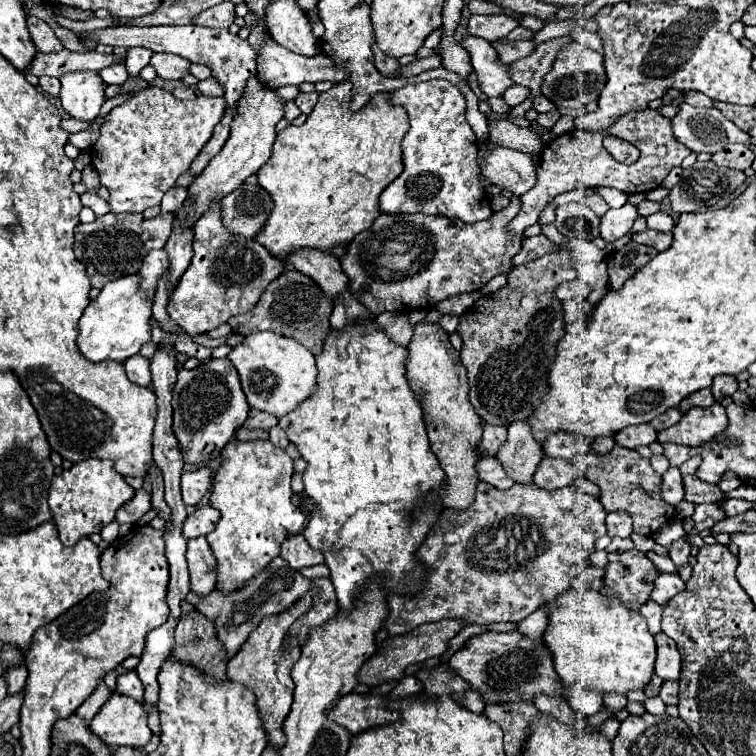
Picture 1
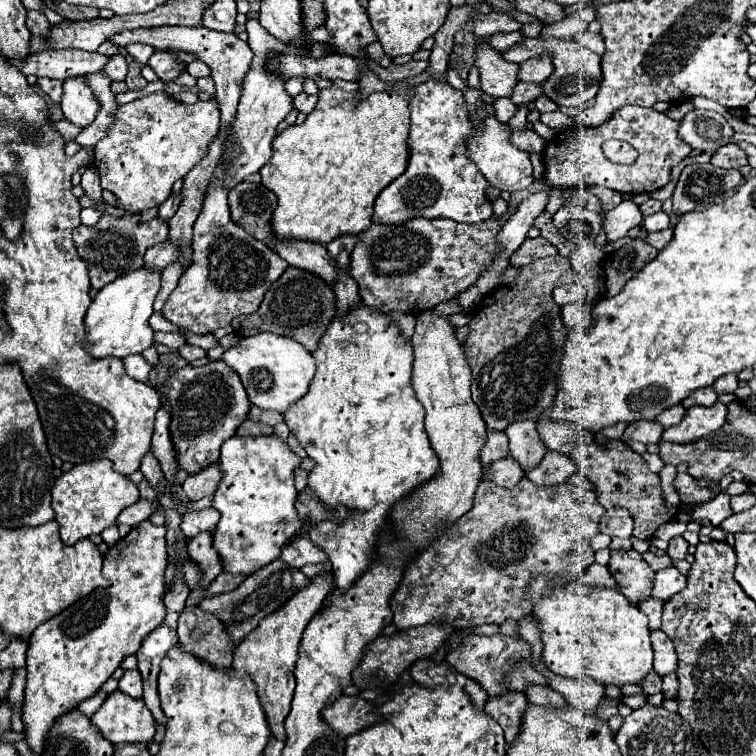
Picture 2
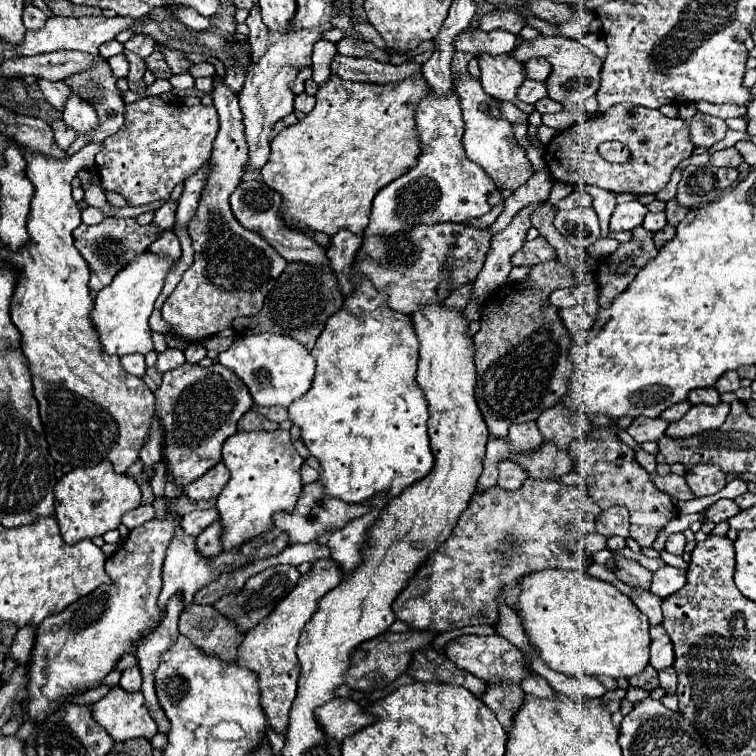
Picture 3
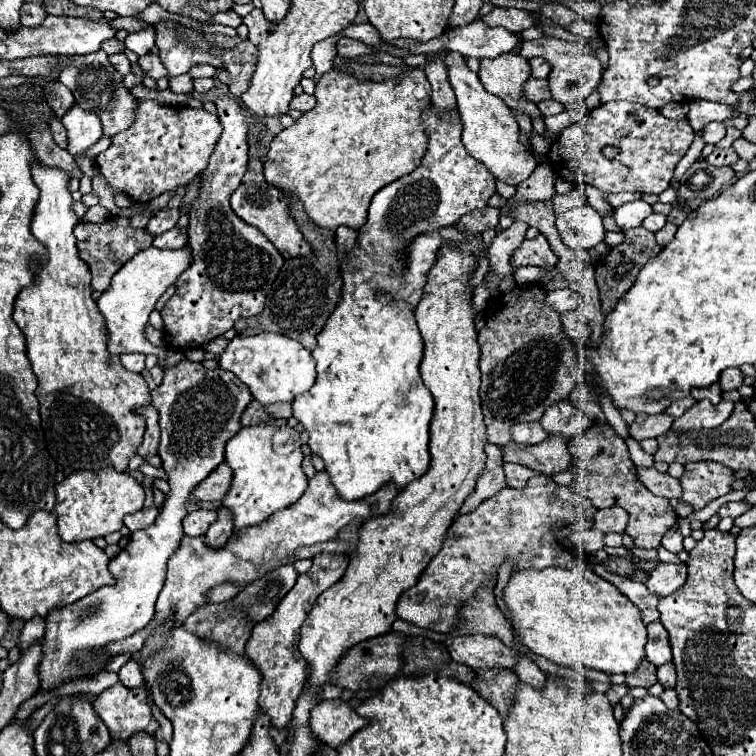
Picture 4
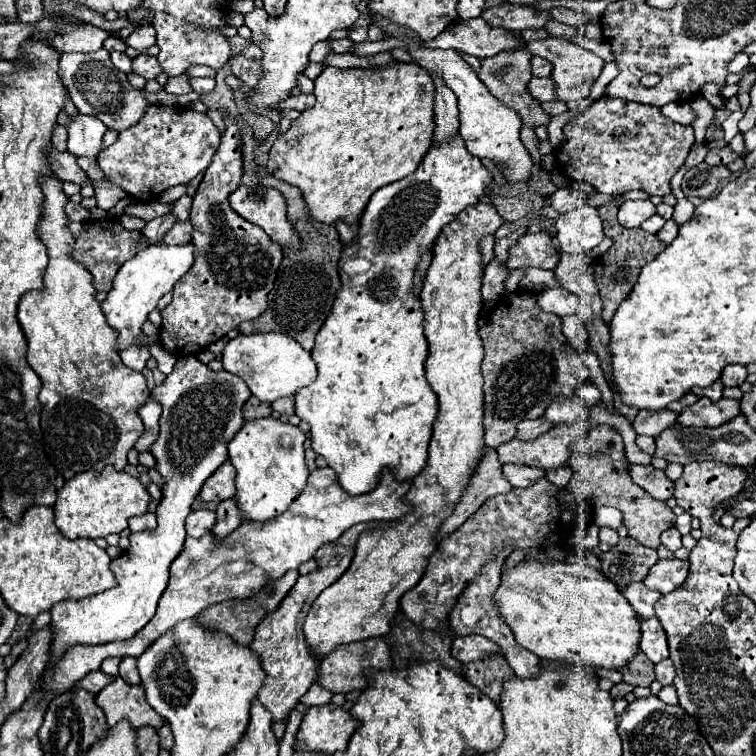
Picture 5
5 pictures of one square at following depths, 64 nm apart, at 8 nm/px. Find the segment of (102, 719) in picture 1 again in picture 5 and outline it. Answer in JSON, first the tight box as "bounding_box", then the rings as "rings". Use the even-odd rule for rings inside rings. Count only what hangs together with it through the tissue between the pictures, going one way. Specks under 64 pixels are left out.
{"bounding_box":[96,676,166,728],"rings":[[[114,676],[114,680],[98,692],[96,704],[104,710],[108,726],[114,726],[118,720],[128,720],[134,728],[162,728],[166,722],[160,714],[156,714],[154,708],[146,704],[144,688],[140,684],[130,686],[120,676]]]}

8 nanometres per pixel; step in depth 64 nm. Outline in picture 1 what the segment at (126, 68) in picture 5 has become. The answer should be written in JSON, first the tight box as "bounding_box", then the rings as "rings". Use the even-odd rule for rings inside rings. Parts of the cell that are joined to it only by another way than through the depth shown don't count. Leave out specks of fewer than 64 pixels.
{"bounding_box":[98,62,128,84],"rings":[[[114,62],[112,66],[100,70],[98,74],[102,76],[104,84],[124,84],[128,80],[128,72],[126,72],[124,62]]]}

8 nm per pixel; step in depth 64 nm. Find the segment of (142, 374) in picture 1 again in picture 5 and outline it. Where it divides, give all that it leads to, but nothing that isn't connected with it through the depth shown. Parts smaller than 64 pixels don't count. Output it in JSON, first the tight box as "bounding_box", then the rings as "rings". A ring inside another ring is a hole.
{"bounding_box":[120,346,152,372],"rings":[[[132,346],[132,348],[122,350],[120,356],[122,356],[122,362],[124,362],[128,368],[140,372],[140,370],[146,368],[146,362],[148,362],[148,358],[150,358],[152,354],[150,354],[150,350],[148,350],[146,346]]]}

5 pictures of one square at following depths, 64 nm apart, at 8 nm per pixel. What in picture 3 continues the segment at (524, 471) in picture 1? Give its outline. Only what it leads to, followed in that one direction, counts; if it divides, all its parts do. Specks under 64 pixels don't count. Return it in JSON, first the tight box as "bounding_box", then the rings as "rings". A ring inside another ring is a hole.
{"bounding_box":[508,422,544,452],"rings":[[[524,422],[524,424],[512,424],[508,440],[514,452],[524,452],[524,450],[532,452],[542,446],[544,436],[540,434],[536,422]]]}

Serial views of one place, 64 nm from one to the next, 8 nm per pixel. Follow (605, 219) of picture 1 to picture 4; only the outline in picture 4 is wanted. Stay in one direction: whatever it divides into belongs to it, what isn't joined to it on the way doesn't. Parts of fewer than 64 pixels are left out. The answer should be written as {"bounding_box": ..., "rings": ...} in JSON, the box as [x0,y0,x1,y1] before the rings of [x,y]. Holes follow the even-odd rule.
{"bounding_box":[614,200,654,230],"rings":[[[636,200],[636,202],[628,202],[628,204],[622,204],[620,208],[614,210],[614,220],[620,228],[628,230],[628,228],[636,228],[644,222],[646,216],[650,216],[654,210],[648,202],[644,200]]]}

